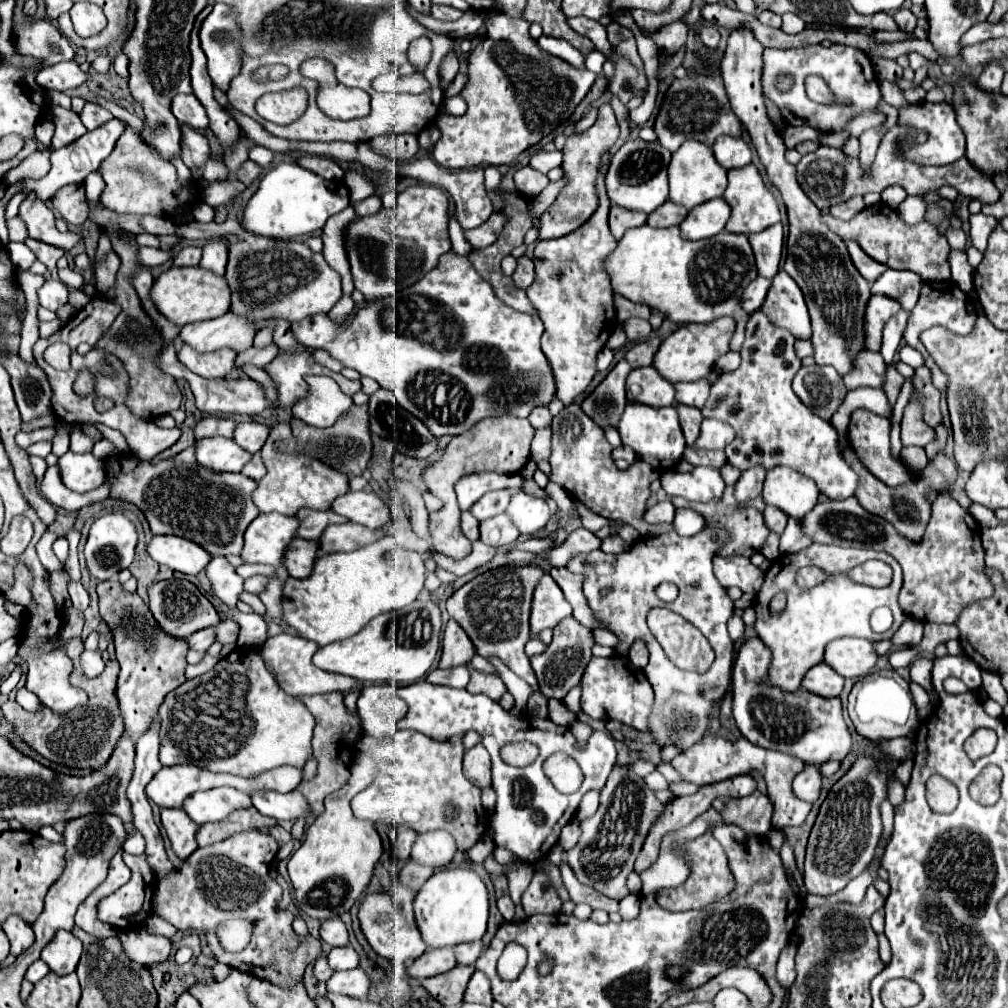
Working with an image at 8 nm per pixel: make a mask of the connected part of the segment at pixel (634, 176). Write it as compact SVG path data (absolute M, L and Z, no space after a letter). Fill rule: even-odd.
M642 139L626 141L612 157L610 169L606 173L606 193L612 203L622 205L624 209L652 213L668 199L668 177L666 169L670 163L670 151L664 149L658 141L646 143Z

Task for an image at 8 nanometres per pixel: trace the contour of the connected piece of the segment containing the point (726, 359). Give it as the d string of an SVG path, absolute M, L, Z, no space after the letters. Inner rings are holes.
M736 351L724 353L722 357L716 359L718 371L734 371L734 369L738 369L738 365L740 365L740 355Z

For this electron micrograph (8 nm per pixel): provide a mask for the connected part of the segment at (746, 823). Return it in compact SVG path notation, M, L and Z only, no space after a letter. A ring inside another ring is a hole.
M756 791L754 795L748 795L744 799L728 801L726 809L722 811L722 817L724 821L734 823L750 835L766 837L770 831L772 805L770 801L766 801L766 795Z

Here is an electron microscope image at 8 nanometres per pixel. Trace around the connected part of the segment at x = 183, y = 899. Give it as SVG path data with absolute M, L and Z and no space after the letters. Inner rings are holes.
M266 831L236 833L224 841L198 847L180 871L174 871L166 881L158 881L152 897L152 911L166 917L176 929L204 931L208 947L216 961L226 963L258 979L278 979L278 983L296 985L302 981L308 963L322 953L320 941L308 935L304 941L292 929L294 915L278 909L282 887L270 877L270 861L278 853L276 839ZM226 919L254 919L252 943L240 953L226 953L216 941L216 925Z

